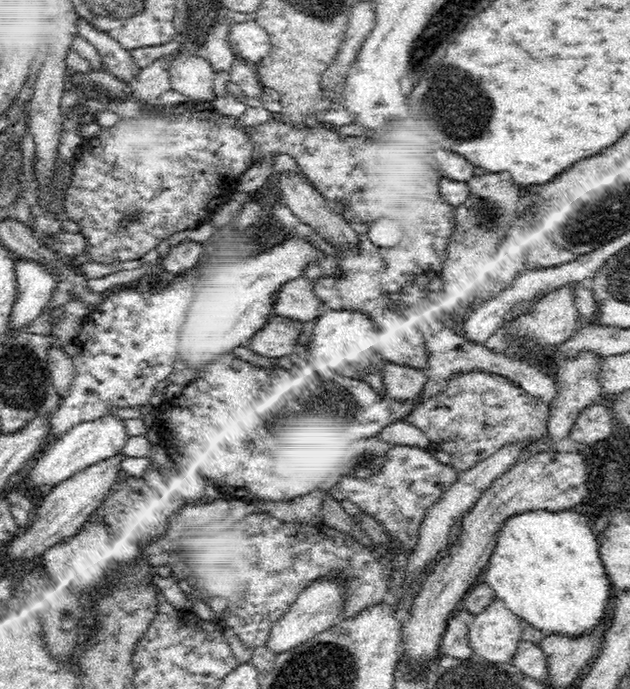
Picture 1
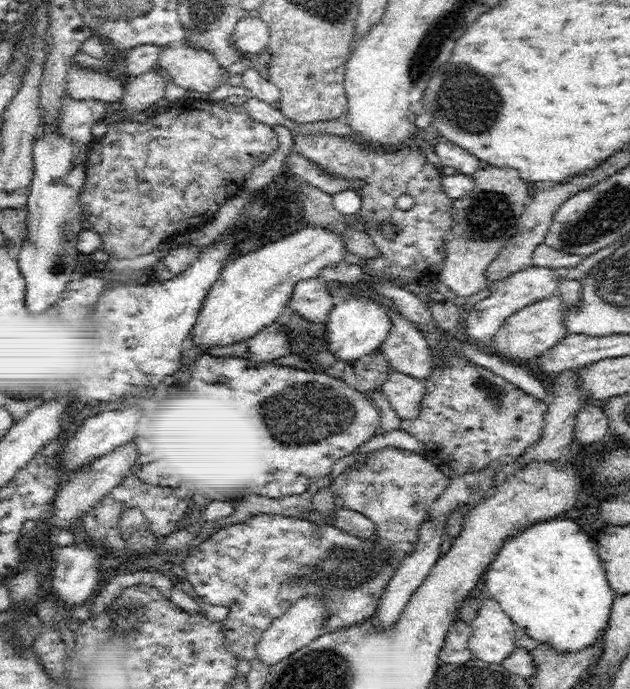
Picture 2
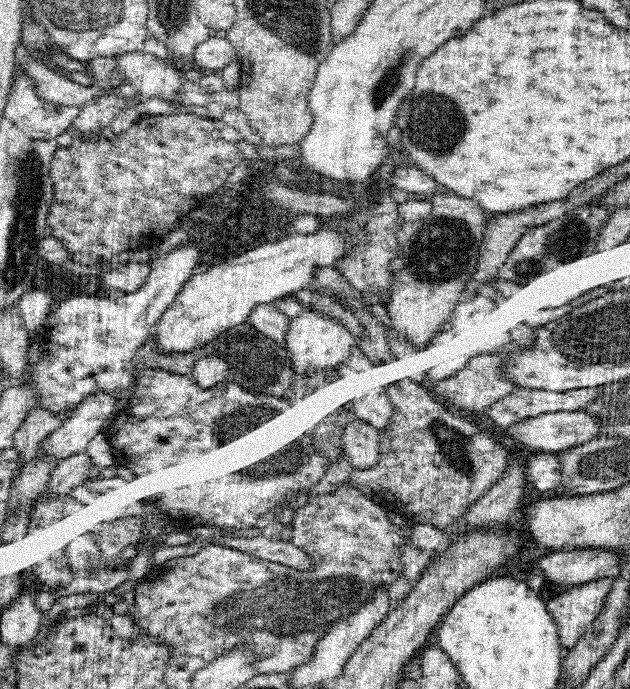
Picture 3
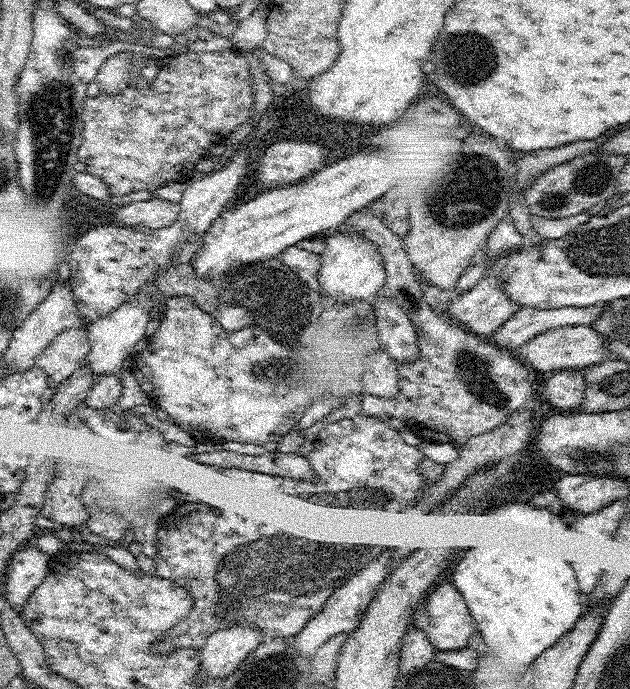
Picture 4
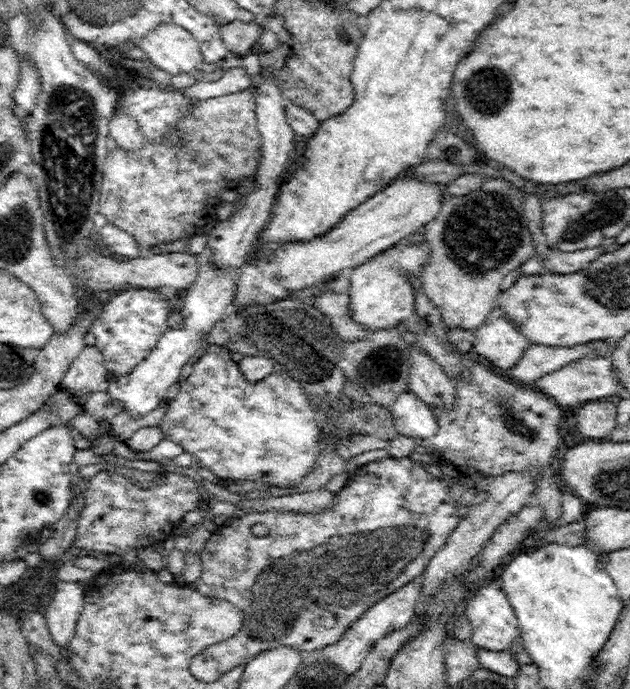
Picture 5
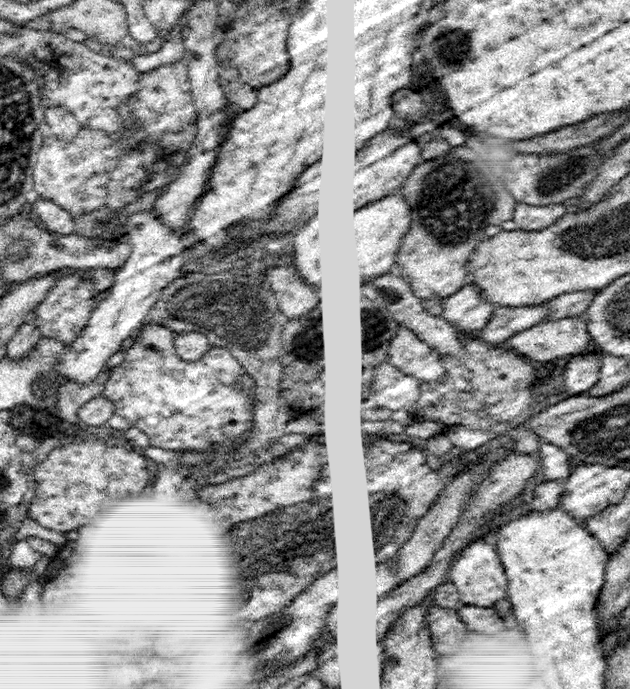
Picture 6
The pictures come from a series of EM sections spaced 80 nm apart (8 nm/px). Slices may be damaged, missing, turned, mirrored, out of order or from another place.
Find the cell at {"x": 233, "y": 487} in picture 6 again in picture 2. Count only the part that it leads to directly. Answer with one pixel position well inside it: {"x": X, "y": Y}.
{"x": 260, "y": 567}

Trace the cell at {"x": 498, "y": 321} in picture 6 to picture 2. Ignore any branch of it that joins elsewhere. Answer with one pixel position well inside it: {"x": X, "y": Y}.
{"x": 576, "y": 350}

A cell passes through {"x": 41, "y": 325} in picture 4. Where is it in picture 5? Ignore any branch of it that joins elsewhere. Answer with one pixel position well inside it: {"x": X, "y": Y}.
{"x": 87, "y": 374}

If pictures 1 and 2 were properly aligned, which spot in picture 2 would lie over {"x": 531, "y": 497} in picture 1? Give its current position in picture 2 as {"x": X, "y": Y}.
{"x": 527, "y": 500}

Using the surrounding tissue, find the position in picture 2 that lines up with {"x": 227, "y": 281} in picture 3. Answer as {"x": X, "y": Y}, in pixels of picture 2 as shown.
{"x": 273, "y": 263}

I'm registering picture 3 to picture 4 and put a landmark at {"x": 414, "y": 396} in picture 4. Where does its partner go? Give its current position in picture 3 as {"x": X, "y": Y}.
{"x": 396, "y": 472}

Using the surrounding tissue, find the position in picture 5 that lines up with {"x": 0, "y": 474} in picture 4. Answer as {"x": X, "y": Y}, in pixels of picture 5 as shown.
{"x": 36, "y": 505}

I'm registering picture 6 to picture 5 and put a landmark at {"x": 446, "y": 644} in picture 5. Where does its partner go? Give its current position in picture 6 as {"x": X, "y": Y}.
{"x": 434, "y": 606}

